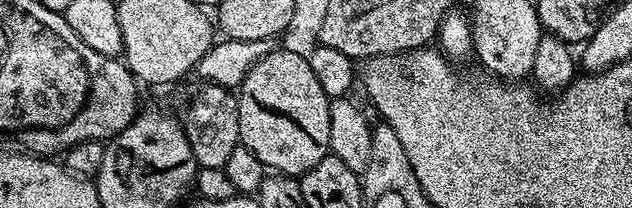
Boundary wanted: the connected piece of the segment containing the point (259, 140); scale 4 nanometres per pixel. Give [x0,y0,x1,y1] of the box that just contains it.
[236,48,329,177]

